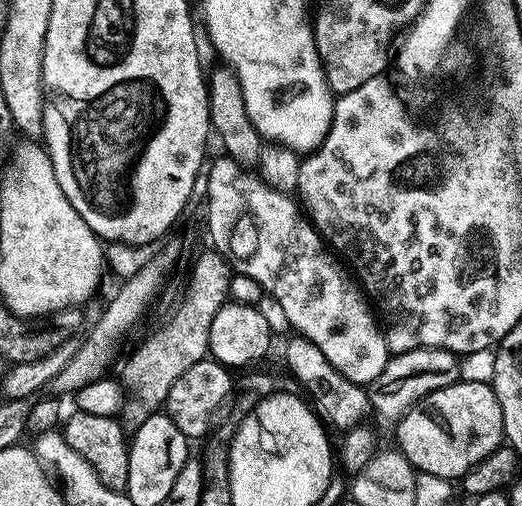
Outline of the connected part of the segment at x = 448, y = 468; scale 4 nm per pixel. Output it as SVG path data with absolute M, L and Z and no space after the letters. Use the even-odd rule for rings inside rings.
M463 378L456 381L455 384L446 386L445 388L435 388L428 396L422 397L403 417L398 420L395 425L396 440L398 443L398 450L401 454L412 463L413 468L417 473L425 472L426 474L438 474L438 478L446 478L447 480L456 482L459 481L474 465L482 462L482 458L486 458L496 448L501 447L505 443L504 439L504 423L502 422L502 406L498 402L495 390L492 389L491 383L483 384L482 382L470 382Z

